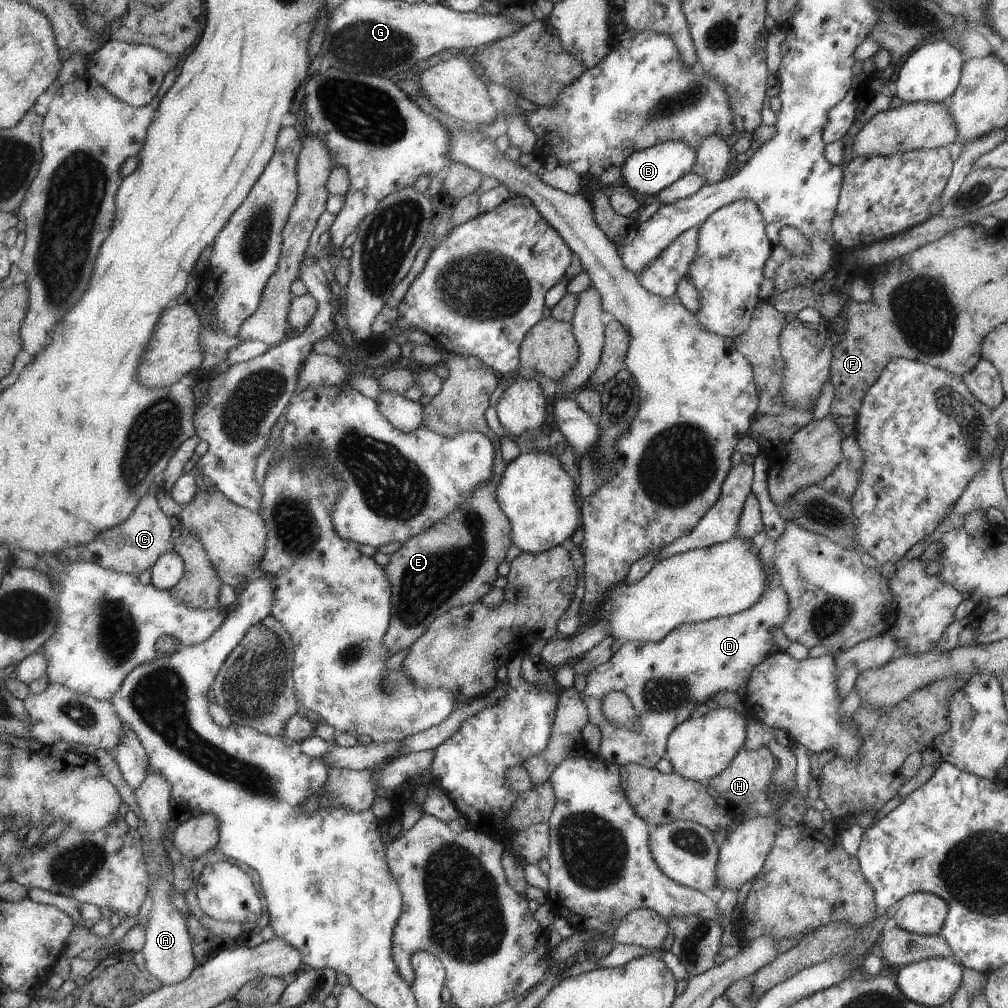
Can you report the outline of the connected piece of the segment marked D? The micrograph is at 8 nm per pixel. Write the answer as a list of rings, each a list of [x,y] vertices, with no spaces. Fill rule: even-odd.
[[[763,562],[765,568],[765,582],[767,588],[763,596],[757,600],[751,608],[741,610],[730,616],[723,616],[693,622],[691,624],[679,624],[673,628],[664,639],[658,642],[638,642],[627,640],[622,642],[619,650],[612,654],[609,660],[595,666],[591,672],[586,673],[587,681],[583,688],[582,698],[589,719],[601,728],[598,758],[605,763],[614,766],[625,766],[625,764],[637,764],[644,768],[653,769],[655,762],[663,758],[667,751],[667,736],[671,730],[675,730],[684,723],[685,718],[691,716],[691,712],[703,702],[723,690],[737,690],[746,686],[749,674],[753,671],[755,664],[760,664],[768,655],[777,650],[771,635],[771,628],[781,628],[785,618],[788,616],[788,596],[779,584],[779,578],[772,563]],[[622,691],[632,700],[633,708],[637,711],[639,730],[627,730],[623,726],[613,726],[601,712],[601,698],[607,696],[607,692]]]

